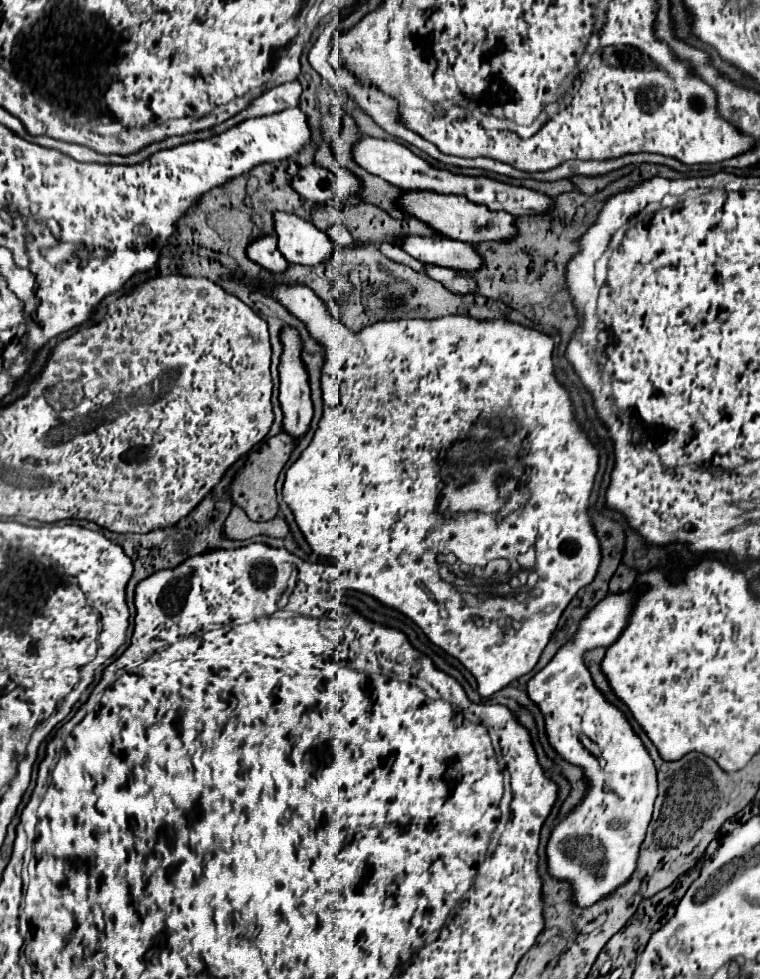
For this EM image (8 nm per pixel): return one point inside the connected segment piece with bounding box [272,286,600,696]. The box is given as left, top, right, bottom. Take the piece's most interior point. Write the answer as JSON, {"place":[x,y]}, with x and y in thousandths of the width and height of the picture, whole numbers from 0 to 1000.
{"place":[524,403]}

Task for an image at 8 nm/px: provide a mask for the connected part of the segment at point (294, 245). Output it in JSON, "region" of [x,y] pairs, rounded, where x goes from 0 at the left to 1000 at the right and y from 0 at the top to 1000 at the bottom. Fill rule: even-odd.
{"region":[[[363,217],[366,255],[382,270],[416,272],[432,266],[442,255],[429,237],[421,237],[411,227],[392,223],[389,219]]]}

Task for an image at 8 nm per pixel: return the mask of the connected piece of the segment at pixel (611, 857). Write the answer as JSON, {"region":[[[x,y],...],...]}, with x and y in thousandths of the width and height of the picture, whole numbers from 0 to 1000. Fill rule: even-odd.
{"region":[[[834,599],[813,607],[800,605],[761,635],[755,650],[692,701],[695,711],[711,721],[718,733],[724,760],[742,772],[742,776],[768,784],[768,793],[776,801],[774,813],[763,819],[763,823],[729,846],[718,868],[724,893],[729,897],[750,899],[758,909],[758,923],[766,927],[779,925],[829,897],[866,813],[863,784],[853,766],[842,752],[832,746],[824,729],[800,717],[784,703],[768,678],[768,668],[774,664],[787,660],[800,662],[816,652],[816,646],[826,639],[832,621],[845,605],[847,599]],[[766,752],[787,762],[789,772],[782,772],[766,760]]]}

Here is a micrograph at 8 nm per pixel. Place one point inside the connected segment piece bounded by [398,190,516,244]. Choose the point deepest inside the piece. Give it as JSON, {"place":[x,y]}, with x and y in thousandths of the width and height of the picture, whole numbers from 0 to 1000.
{"place":[592,220]}

